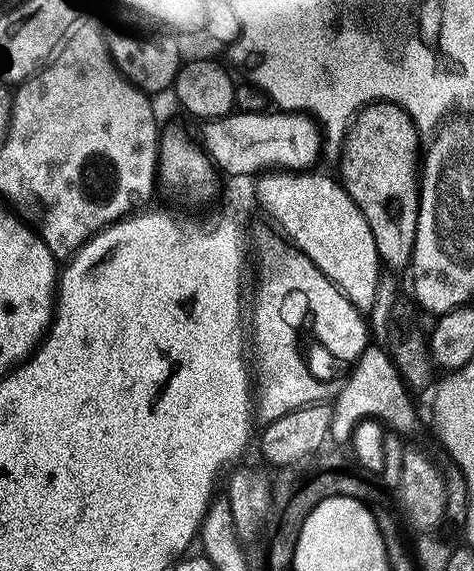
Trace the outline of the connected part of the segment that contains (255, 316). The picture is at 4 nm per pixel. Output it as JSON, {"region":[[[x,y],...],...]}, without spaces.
{"region":[[[269,225],[266,226],[252,234],[252,258],[253,261],[254,258],[258,261],[258,283],[254,286],[254,307],[251,310],[249,307],[248,310],[248,342],[252,347],[252,410],[257,421],[259,418],[262,424],[274,422],[294,409],[325,403],[331,397],[329,384],[321,382],[306,367],[306,362],[298,351],[298,333],[305,322],[310,325],[310,330],[316,337],[326,338],[326,350],[338,362],[357,362],[368,345],[368,322],[363,311],[355,308],[334,287],[332,280],[328,280],[328,276],[320,272],[320,268],[304,250],[299,250],[281,233],[275,232]]]}

